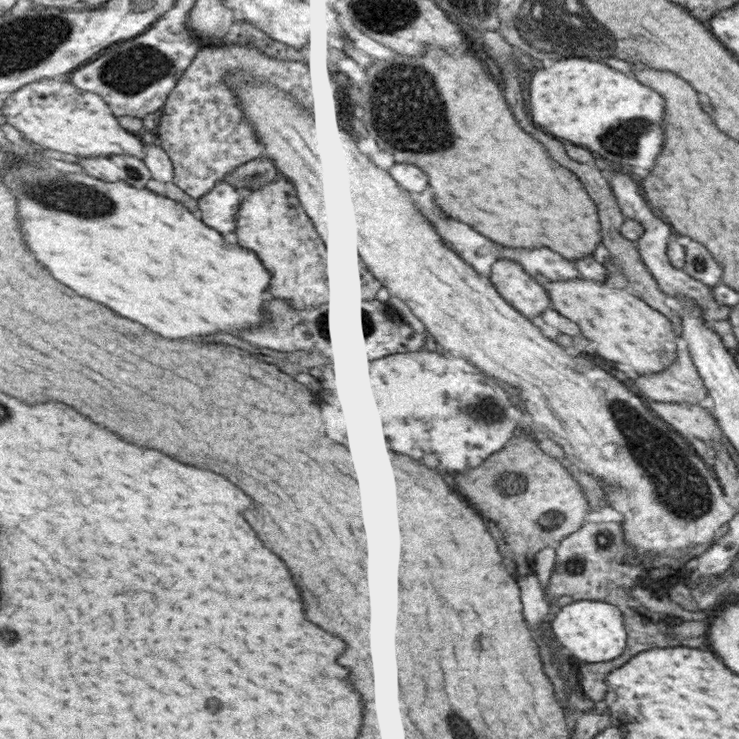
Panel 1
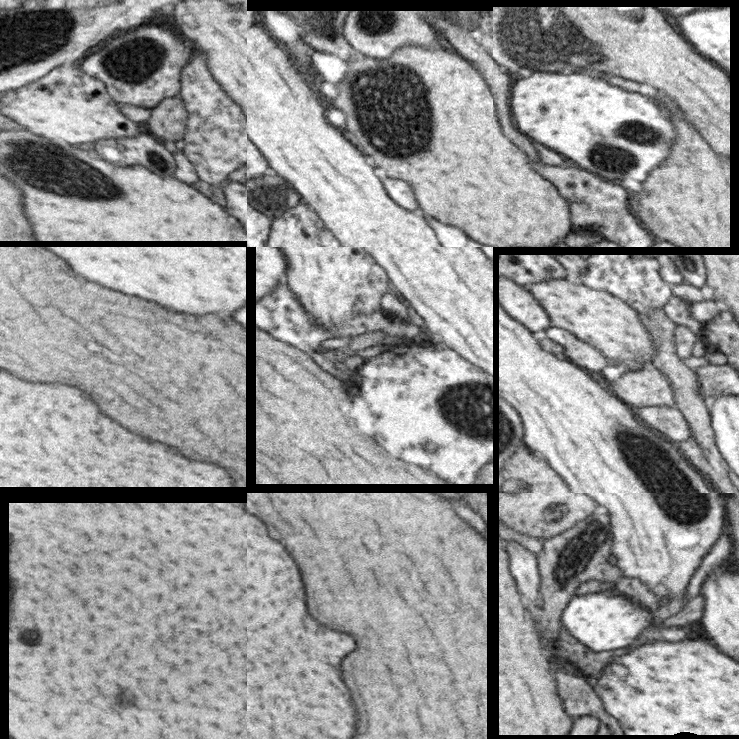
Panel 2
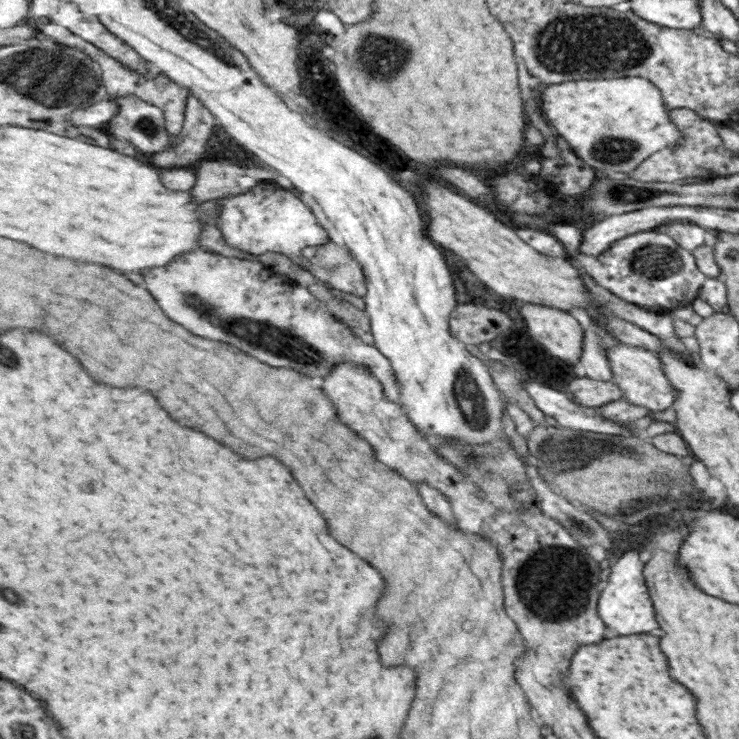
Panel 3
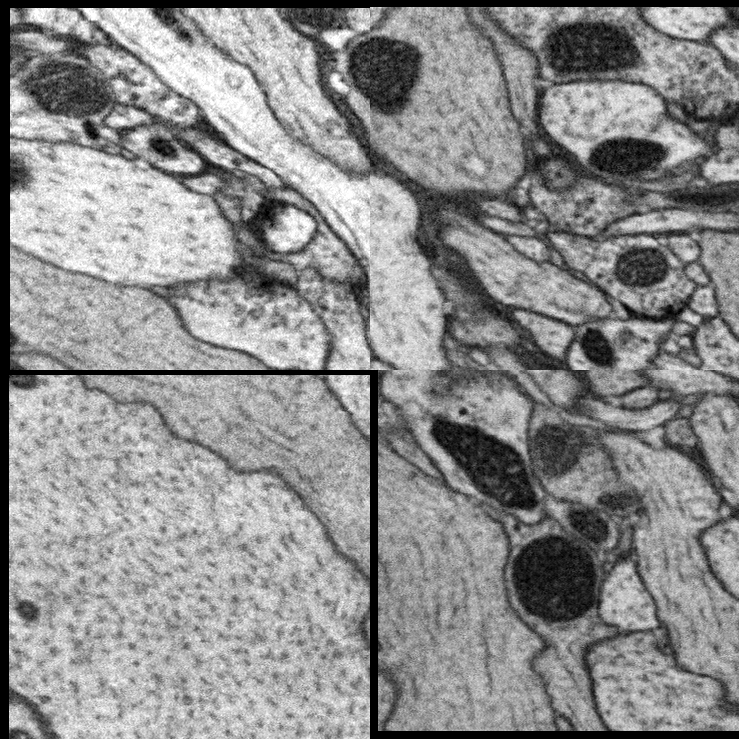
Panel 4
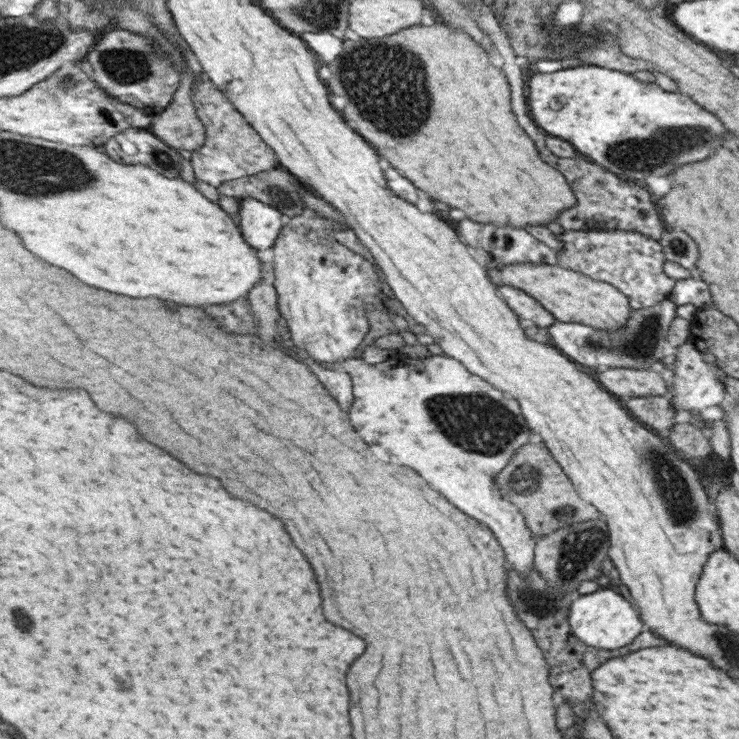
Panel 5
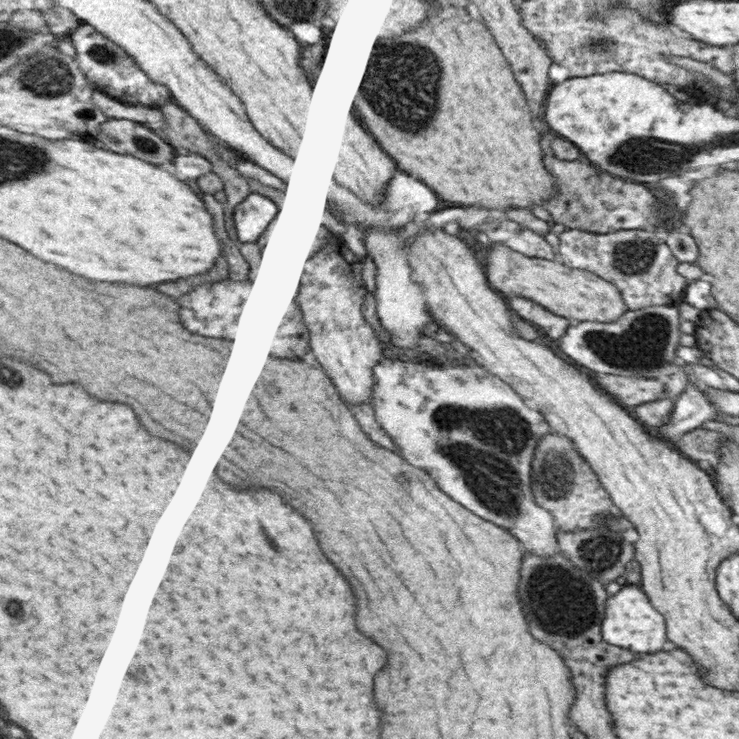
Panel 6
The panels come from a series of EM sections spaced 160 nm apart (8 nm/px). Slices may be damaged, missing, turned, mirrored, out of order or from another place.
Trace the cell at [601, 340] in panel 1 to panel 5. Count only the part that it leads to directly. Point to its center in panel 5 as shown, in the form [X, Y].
[570, 297]

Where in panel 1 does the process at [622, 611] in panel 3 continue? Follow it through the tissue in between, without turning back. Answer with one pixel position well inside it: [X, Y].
[592, 632]

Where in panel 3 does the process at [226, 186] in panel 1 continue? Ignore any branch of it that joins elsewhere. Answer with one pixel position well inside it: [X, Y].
[269, 219]

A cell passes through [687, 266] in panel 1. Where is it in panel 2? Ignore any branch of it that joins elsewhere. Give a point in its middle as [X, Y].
[686, 259]

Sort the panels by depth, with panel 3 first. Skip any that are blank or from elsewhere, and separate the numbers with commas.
3, 4, 6, 5, 2, 1

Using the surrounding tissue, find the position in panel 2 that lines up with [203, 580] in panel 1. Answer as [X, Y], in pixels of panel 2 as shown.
[225, 588]

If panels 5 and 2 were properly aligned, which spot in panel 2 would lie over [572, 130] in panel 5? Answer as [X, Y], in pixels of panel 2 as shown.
[562, 137]

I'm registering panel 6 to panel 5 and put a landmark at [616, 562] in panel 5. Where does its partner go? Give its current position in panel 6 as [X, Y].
[636, 570]

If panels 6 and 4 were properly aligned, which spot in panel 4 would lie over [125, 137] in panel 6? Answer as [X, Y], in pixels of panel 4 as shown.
[149, 150]

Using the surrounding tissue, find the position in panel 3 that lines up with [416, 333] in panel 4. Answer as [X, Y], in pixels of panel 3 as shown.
[417, 326]

